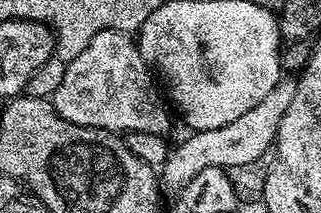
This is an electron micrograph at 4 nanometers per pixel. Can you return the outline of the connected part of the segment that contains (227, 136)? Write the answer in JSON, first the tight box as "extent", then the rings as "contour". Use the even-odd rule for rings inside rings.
{"extent":[163,78,296,193],"contour":[[[281,78],[280,83],[274,85],[274,89],[270,89],[270,93],[266,93],[254,109],[250,109],[249,112],[238,117],[237,121],[230,122],[222,129],[191,132],[190,137],[169,152],[163,163],[163,188],[176,193],[204,169],[224,168],[228,171],[234,167],[259,162],[263,158],[262,155],[267,150],[269,152],[276,142],[278,125],[282,125],[282,117],[286,117],[286,109],[290,109],[290,101],[294,101],[296,82],[295,78]]]}

